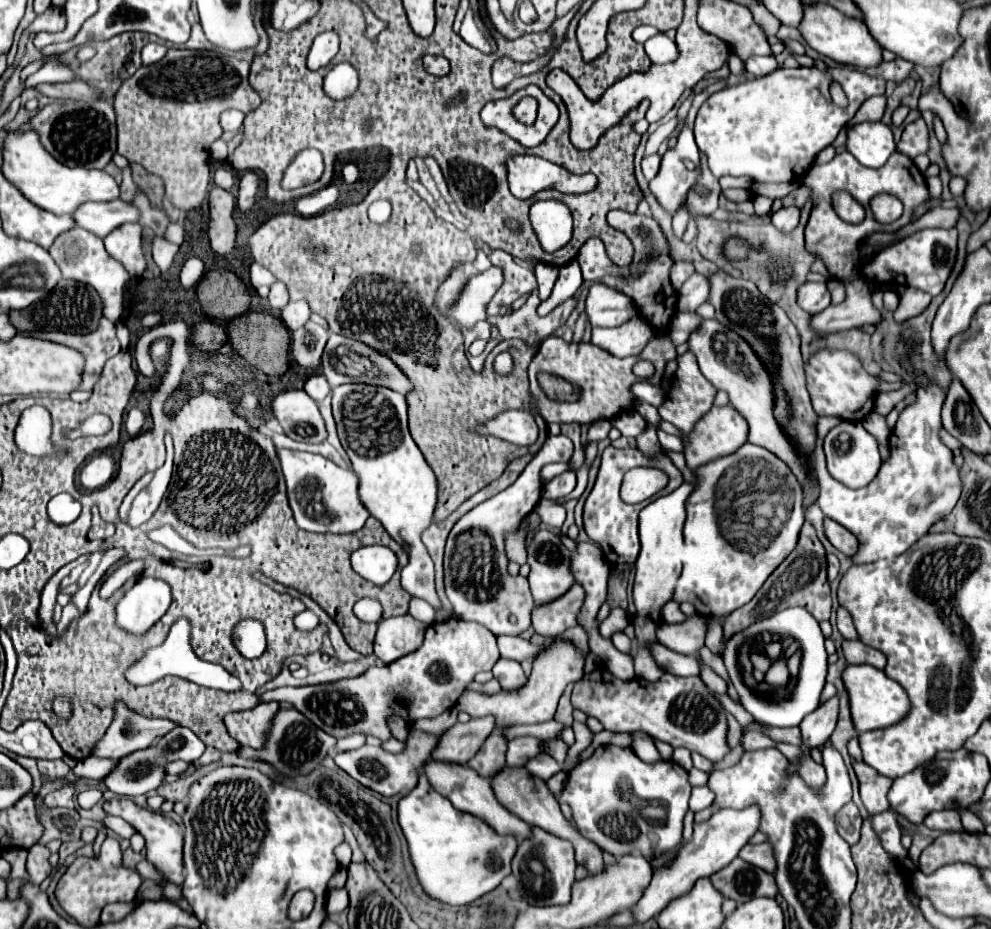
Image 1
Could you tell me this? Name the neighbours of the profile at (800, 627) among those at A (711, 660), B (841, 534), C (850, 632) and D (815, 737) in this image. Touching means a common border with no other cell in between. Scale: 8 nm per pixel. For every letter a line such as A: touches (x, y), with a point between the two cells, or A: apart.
A: touches (725, 665)
B: apart
C: apart
D: touches (808, 714)

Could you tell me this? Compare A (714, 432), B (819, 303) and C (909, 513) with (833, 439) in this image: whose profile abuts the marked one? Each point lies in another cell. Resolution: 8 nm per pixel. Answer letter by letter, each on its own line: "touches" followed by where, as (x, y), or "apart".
A: apart
B: apart
C: touches (835, 478)

